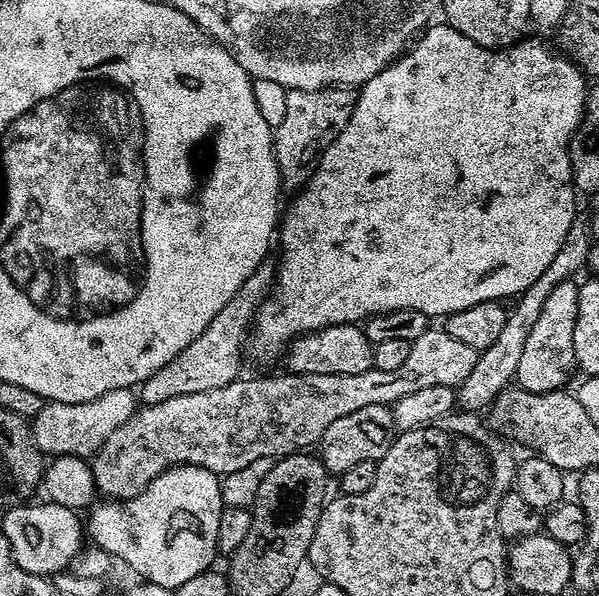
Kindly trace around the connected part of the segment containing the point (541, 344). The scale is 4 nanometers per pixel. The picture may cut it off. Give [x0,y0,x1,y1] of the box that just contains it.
[516,280,579,394]

